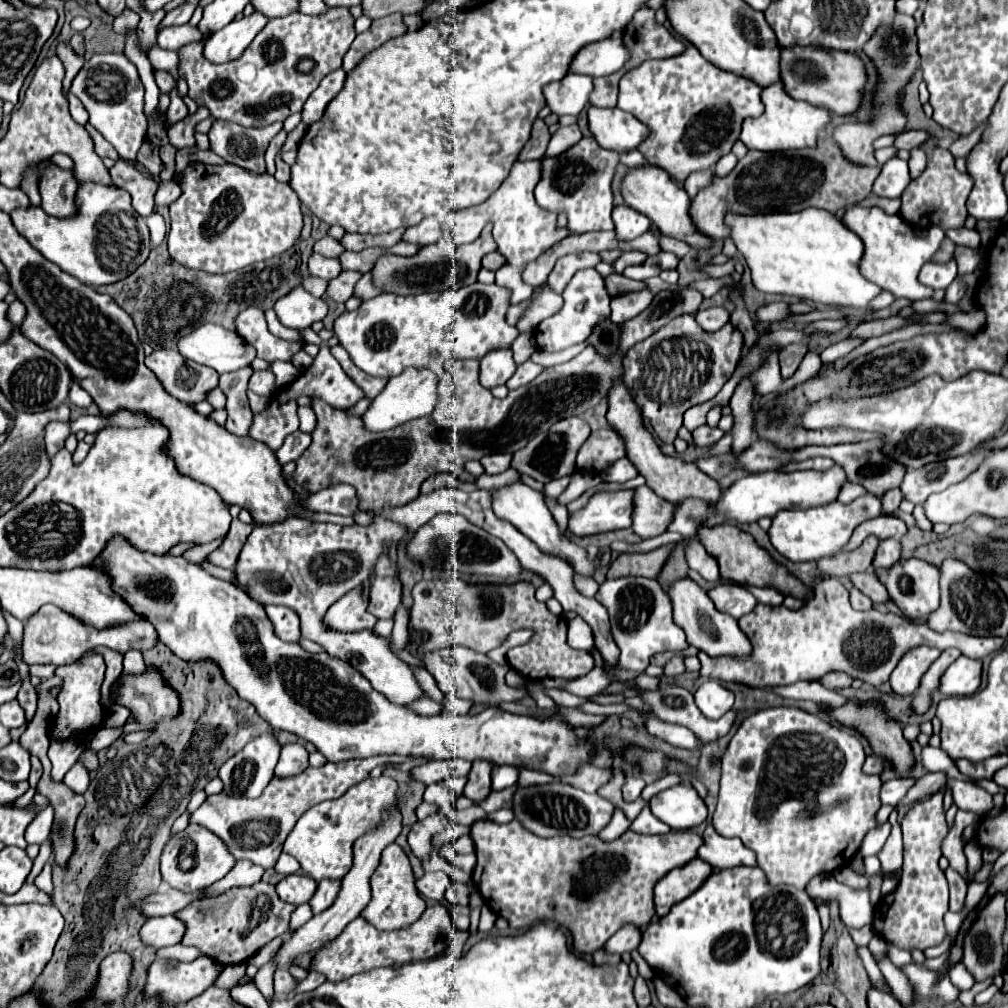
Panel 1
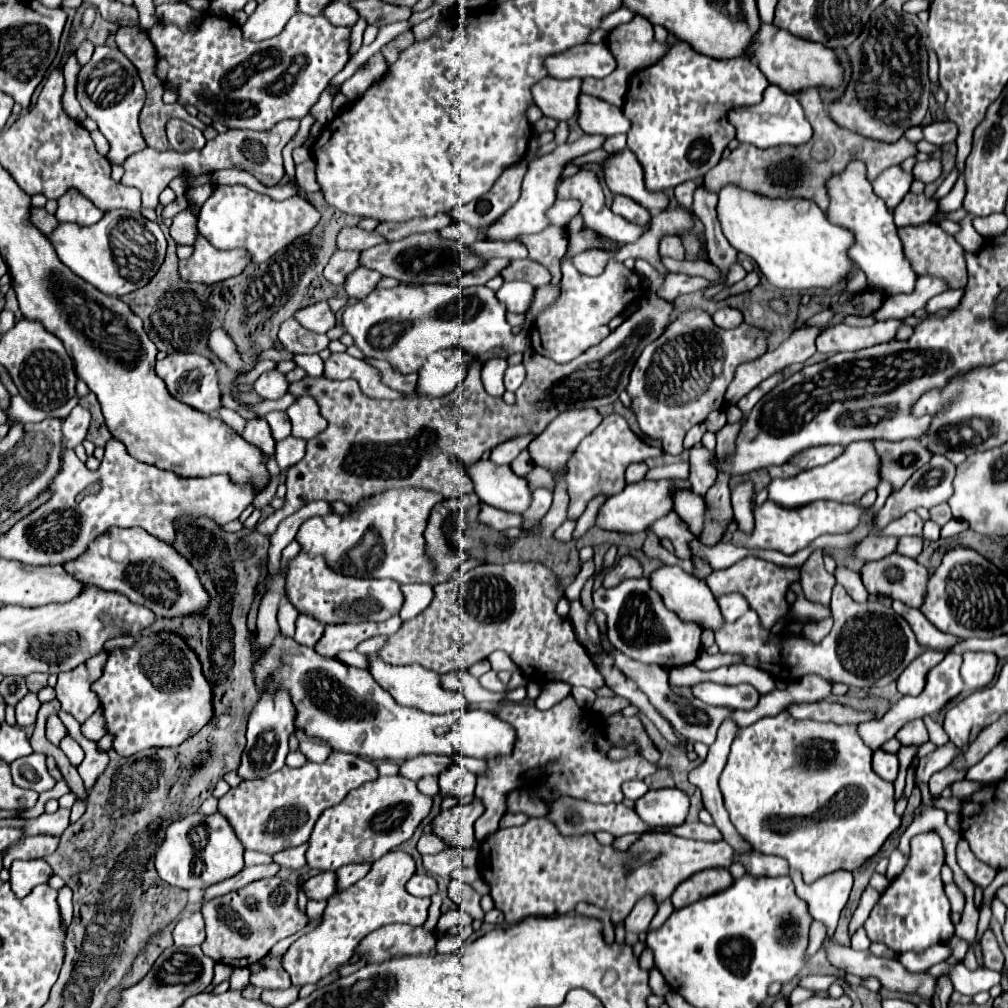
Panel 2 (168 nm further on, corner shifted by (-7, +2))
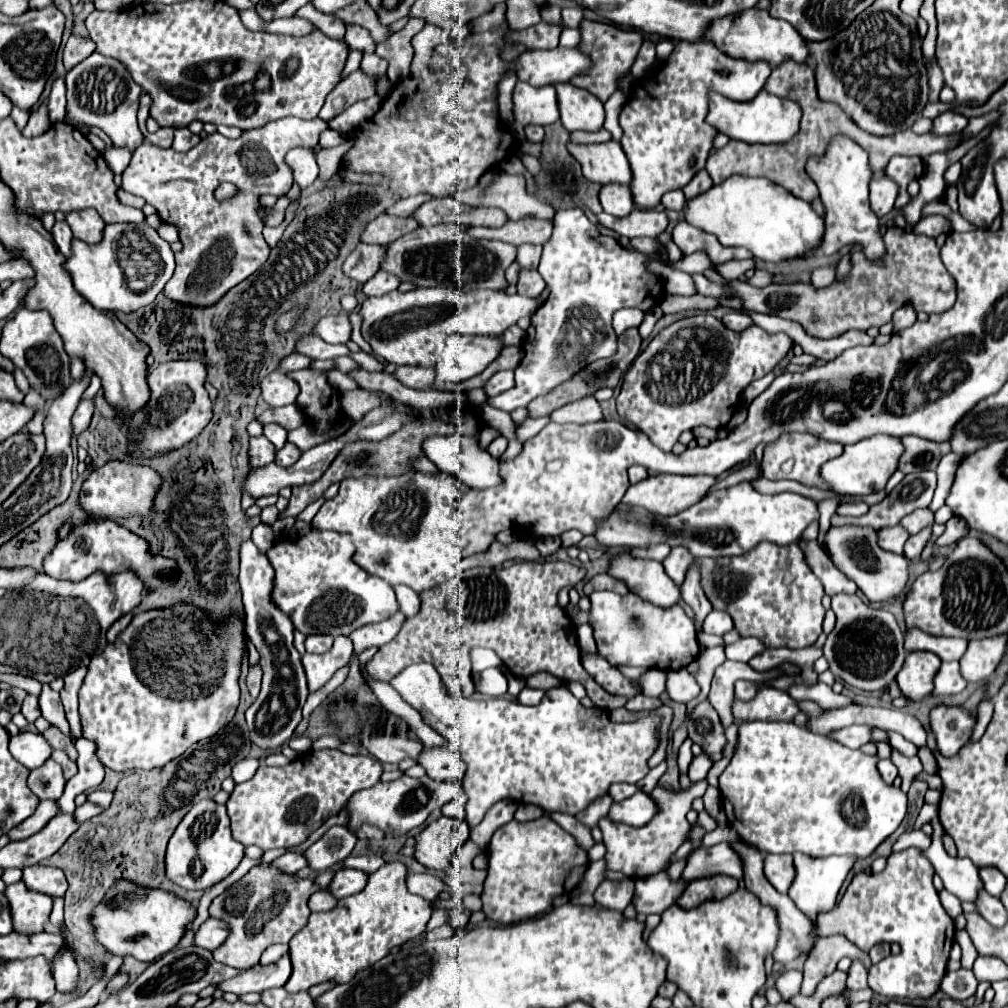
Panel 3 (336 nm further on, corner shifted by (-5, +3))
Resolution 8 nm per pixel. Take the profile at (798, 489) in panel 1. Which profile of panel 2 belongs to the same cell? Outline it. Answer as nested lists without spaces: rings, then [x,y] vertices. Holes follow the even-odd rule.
[[[856,442],[844,448],[844,454],[838,456],[834,462],[804,470],[786,480],[772,480],[768,484],[768,498],[778,502],[784,508],[798,508],[816,500],[836,500],[844,504],[856,504],[868,490],[876,490],[880,484],[880,458],[876,454],[874,442]]]

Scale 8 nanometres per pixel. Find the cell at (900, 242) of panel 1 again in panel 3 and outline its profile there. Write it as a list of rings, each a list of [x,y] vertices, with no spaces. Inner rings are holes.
[[[834,137],[830,149],[824,157],[812,157],[806,165],[808,175],[820,189],[820,199],[824,205],[824,221],[826,235],[822,241],[822,253],[834,255],[842,247],[860,245],[862,253],[876,263],[884,265],[886,247],[880,233],[880,219],[870,209],[868,201],[868,183],[872,179],[872,171],[868,167],[868,153],[848,137]]]

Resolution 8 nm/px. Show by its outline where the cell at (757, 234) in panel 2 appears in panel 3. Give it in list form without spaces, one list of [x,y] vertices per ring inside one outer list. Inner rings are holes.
[[[730,177],[720,185],[714,185],[704,195],[698,195],[694,201],[686,203],[686,221],[694,227],[704,229],[706,233],[716,235],[716,239],[724,247],[746,247],[752,251],[754,259],[762,259],[768,263],[780,263],[784,259],[798,259],[804,257],[808,251],[820,247],[826,225],[824,219],[812,209],[810,203],[796,199],[780,185],[774,185],[766,179],[752,179],[752,177]]]

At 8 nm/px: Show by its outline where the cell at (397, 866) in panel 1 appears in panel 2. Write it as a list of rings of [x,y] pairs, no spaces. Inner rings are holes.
[[[392,850],[372,864],[372,870],[364,876],[364,880],[358,880],[344,892],[334,894],[328,900],[320,924],[314,930],[302,934],[296,942],[292,942],[292,946],[282,958],[282,966],[290,974],[292,984],[316,984],[320,978],[346,964],[354,956],[356,946],[372,930],[378,930],[384,924],[402,922],[410,926],[424,926],[428,918],[430,898],[416,898],[406,892],[406,882],[414,872],[416,866],[412,856],[402,850]]]

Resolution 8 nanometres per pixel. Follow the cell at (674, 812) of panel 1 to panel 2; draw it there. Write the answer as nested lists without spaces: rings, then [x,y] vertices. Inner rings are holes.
[[[676,788],[650,790],[636,804],[634,810],[648,822],[648,826],[678,826],[686,820],[690,798]]]

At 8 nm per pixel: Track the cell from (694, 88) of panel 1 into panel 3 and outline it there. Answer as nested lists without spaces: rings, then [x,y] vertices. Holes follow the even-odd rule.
[[[688,41],[676,43],[670,57],[662,63],[662,67],[650,71],[648,75],[642,75],[634,81],[632,91],[624,103],[624,109],[620,113],[620,127],[624,129],[624,135],[620,139],[620,145],[632,165],[632,193],[636,207],[656,207],[664,193],[682,189],[692,181],[692,177],[704,169],[706,159],[710,155],[712,143],[718,135],[718,131],[706,123],[708,115],[708,95],[720,93],[732,101],[750,101],[756,97],[766,79],[770,77],[768,65],[750,65],[748,61],[738,61],[720,49],[712,41],[702,41],[698,45],[690,45]]]

